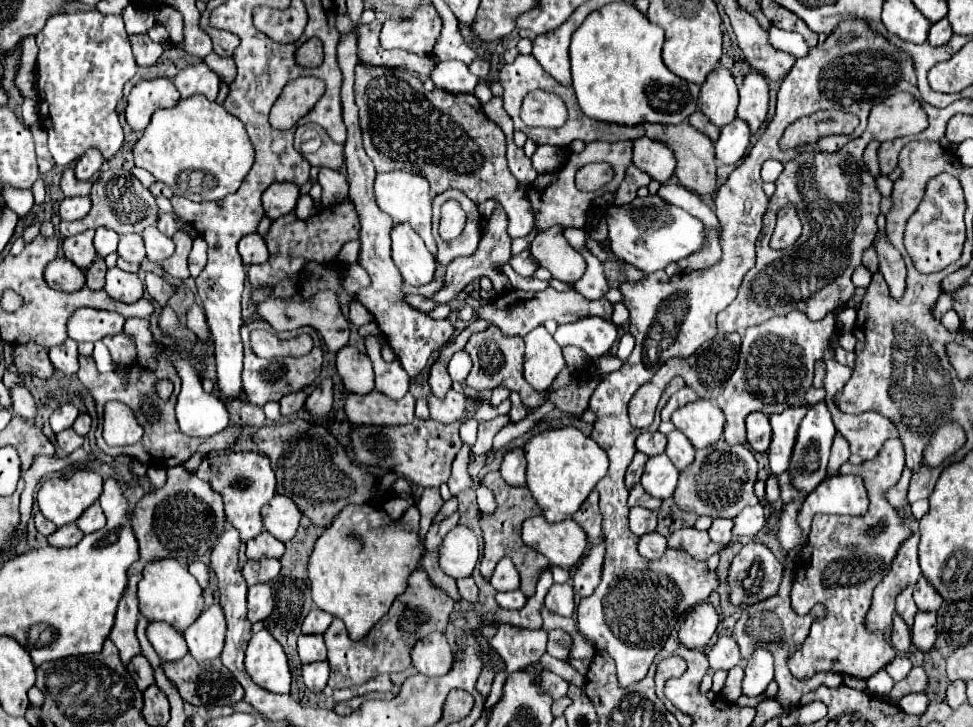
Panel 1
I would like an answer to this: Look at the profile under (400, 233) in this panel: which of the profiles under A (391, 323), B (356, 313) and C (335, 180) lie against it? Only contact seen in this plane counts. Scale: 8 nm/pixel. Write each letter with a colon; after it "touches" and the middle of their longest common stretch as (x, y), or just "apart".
A: touches (391, 255)
B: apart
C: apart

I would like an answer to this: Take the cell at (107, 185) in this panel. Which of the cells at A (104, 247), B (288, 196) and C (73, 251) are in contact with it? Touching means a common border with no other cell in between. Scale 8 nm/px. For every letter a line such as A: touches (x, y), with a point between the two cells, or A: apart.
A: touches (108, 228)
B: apart
C: touches (81, 232)

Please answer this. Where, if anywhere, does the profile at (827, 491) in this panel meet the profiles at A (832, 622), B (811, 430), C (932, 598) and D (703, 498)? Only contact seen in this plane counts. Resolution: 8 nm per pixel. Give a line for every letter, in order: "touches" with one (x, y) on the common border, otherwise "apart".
A: touches (864, 486)
B: touches (816, 487)
C: apart
D: apart

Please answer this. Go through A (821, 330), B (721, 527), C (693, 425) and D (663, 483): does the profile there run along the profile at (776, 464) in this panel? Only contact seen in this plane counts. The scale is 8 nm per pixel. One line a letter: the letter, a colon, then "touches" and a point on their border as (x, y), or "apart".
A: touches (785, 409)
B: apart
C: apart
D: apart

